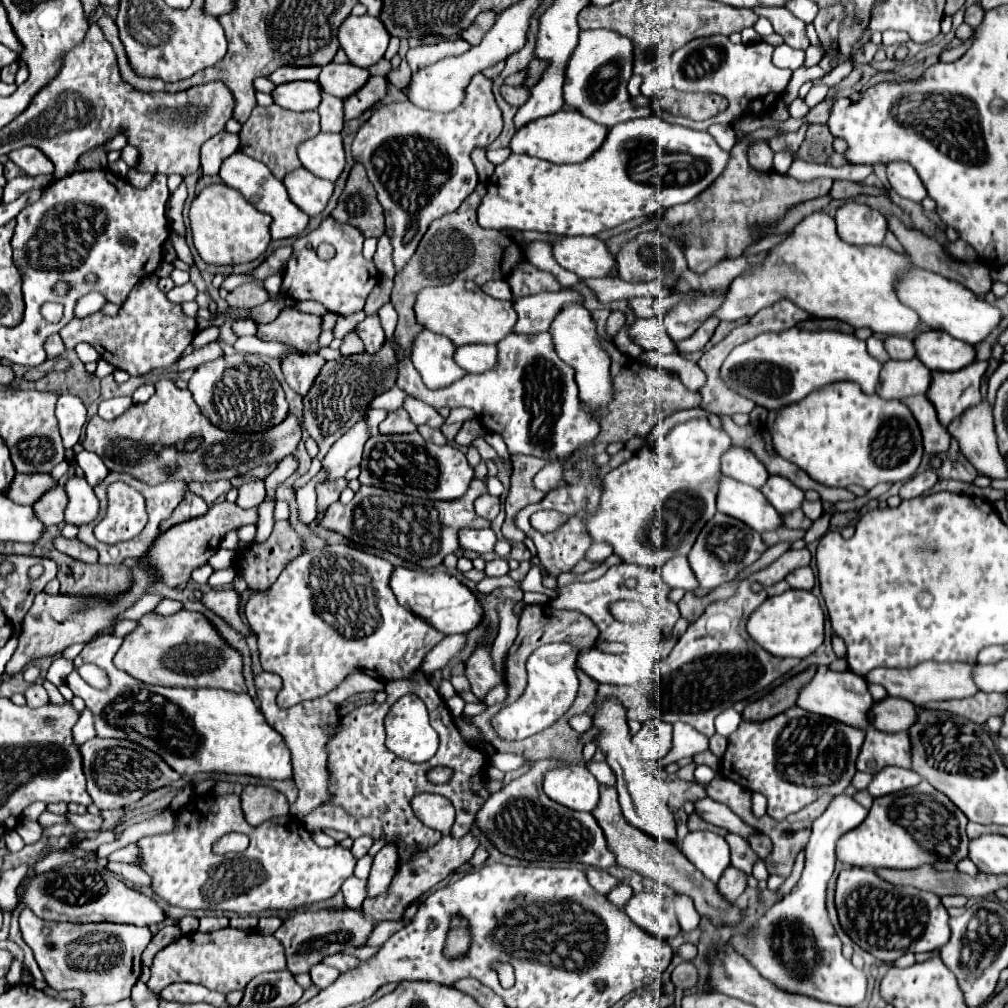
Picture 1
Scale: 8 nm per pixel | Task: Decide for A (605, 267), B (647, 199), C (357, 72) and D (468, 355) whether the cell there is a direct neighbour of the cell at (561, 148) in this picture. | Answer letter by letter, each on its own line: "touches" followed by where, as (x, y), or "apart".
A: apart
B: touches (564, 163)
C: apart
D: apart

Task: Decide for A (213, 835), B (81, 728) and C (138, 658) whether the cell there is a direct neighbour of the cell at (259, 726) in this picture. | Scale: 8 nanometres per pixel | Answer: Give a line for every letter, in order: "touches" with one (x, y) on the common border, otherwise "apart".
A: apart
B: touches (94, 719)
C: touches (167, 686)

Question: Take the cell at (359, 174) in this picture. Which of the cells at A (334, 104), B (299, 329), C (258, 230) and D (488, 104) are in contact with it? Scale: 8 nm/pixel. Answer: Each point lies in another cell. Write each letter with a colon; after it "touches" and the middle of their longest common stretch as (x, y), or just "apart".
A: apart
B: apart
C: apart
D: touches (376, 194)

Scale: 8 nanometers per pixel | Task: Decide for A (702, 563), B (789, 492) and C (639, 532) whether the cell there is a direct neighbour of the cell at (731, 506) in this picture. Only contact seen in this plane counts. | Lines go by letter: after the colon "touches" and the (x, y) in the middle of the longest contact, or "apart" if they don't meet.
A: touches (739, 520)
B: touches (770, 502)
C: touches (717, 493)

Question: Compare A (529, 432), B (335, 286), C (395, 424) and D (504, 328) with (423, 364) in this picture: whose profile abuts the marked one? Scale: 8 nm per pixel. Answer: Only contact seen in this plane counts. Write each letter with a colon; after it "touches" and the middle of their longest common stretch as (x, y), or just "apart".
A: touches (425, 383)
B: apart
C: apart
D: touches (441, 334)

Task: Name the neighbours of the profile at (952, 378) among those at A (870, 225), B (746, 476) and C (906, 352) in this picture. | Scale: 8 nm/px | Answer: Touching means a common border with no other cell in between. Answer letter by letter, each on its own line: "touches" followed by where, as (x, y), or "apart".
A: apart
B: apart
C: apart

